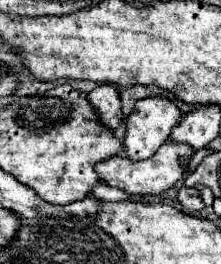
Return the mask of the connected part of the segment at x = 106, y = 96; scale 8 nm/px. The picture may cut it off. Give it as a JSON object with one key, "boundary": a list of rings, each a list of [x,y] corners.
{"boundary":[[[99,85],[97,89],[93,89],[87,95],[89,103],[93,105],[99,121],[109,127],[109,129],[117,129],[123,123],[123,115],[121,115],[121,103],[119,103],[119,93],[115,91],[115,87],[111,85]]]}

